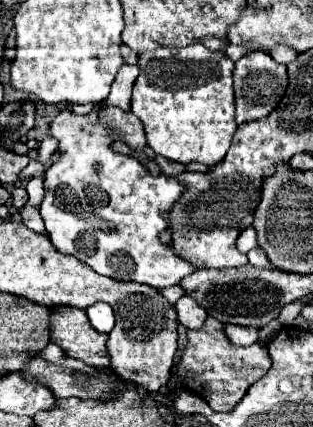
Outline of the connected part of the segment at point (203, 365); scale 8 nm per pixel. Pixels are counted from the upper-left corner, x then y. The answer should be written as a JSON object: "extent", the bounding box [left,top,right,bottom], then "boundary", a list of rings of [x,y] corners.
{"extent":[173,317,271,411],"boundary":[[[207,317],[201,329],[187,331],[187,343],[181,361],[173,369],[173,375],[183,381],[187,389],[201,395],[211,409],[231,411],[231,407],[239,403],[239,397],[243,397],[245,391],[269,371],[269,367],[271,359],[265,345],[237,347],[225,335],[225,325],[213,317]]]}

